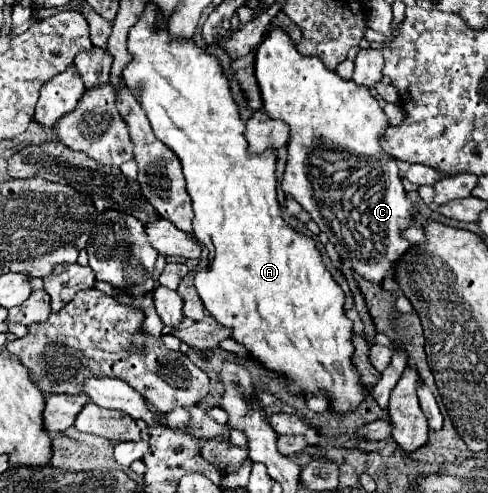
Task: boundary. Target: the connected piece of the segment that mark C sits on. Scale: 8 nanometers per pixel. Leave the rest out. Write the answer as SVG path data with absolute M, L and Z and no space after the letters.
M283 28L269 30L257 46L255 76L263 108L269 118L281 118L291 128L287 142L287 168L281 184L285 194L295 198L303 210L311 214L321 232L325 232L335 244L343 262L347 262L363 278L383 282L385 276L393 272L393 262L397 262L411 246L401 238L401 230L411 224L415 204L411 204L405 196L397 160L385 154L379 146L379 136L387 128L387 116L377 98L371 96L365 86L357 86L353 80L343 80L337 72L327 70L319 58L299 54L295 42L287 36L287 32L283 32Z

